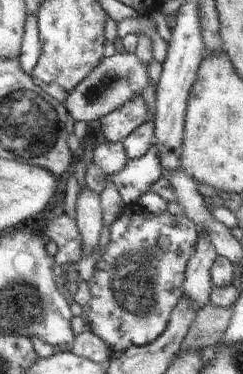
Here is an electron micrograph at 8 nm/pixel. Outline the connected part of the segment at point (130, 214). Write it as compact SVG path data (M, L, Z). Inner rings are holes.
M137 203L125 205L119 218L110 224L109 243L102 257L96 262L93 276L88 282L91 299L86 309L91 332L107 345L111 350L111 357L132 346L145 346L165 332L170 314L179 299L184 296L184 272L187 261L194 253L199 231L200 226L185 214L173 215L168 210L159 214L150 213Z

